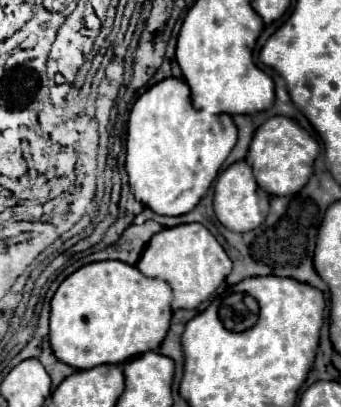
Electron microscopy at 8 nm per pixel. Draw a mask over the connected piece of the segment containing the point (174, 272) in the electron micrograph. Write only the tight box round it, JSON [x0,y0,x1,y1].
[137,223,231,311]

